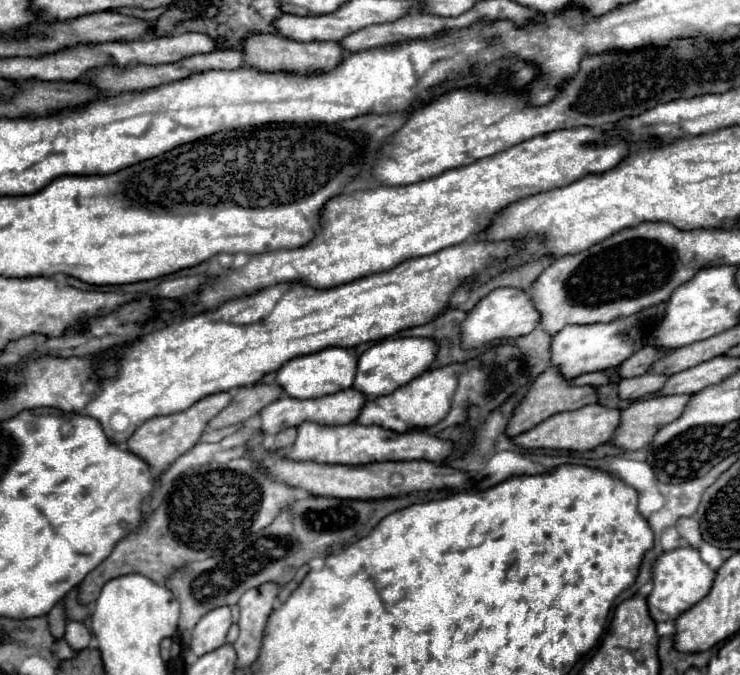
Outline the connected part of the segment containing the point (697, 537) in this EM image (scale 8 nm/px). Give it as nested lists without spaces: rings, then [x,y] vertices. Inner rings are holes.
[[[680,518],[676,522],[676,530],[682,540],[686,540],[692,548],[698,548],[702,544],[702,534],[698,528],[698,522],[694,518]]]

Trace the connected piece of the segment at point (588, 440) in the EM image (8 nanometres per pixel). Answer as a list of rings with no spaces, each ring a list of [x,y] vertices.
[[[588,404],[588,406],[580,408],[580,410],[554,414],[548,420],[544,420],[542,424],[514,436],[512,442],[522,446],[522,448],[554,448],[554,450],[586,452],[586,450],[592,450],[592,448],[596,448],[600,444],[610,442],[610,438],[614,434],[614,428],[618,426],[618,420],[620,420],[620,410],[604,408],[600,404]]]

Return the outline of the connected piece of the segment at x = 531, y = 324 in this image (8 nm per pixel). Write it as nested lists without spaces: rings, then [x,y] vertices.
[[[498,288],[484,296],[466,316],[466,320],[460,324],[460,344],[464,350],[482,348],[494,340],[504,338],[518,338],[524,334],[530,334],[538,326],[538,312],[534,310],[534,304],[530,296],[524,290],[518,288]]]

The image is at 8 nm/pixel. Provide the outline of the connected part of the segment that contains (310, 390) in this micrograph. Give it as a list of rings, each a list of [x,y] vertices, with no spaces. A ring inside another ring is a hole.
[[[326,348],[322,352],[298,356],[298,358],[292,358],[290,362],[286,362],[276,372],[276,382],[284,390],[286,396],[294,396],[296,400],[328,396],[328,394],[334,394],[338,390],[352,386],[354,376],[356,376],[356,362],[358,362],[358,358],[344,348]]]

